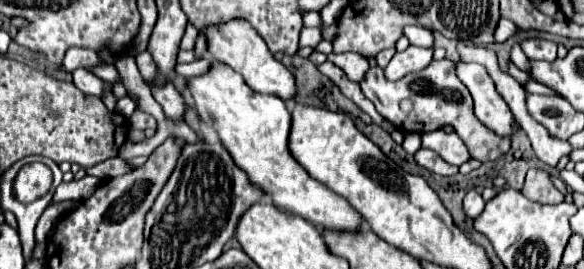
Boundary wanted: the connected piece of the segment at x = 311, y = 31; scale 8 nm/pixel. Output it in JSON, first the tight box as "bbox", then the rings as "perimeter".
{"bbox":[299,28,321,48],"perimeter":[[[303,28],[301,30],[301,38],[299,38],[299,48],[303,46],[311,46],[315,48],[321,42],[321,32],[315,28]]]}

